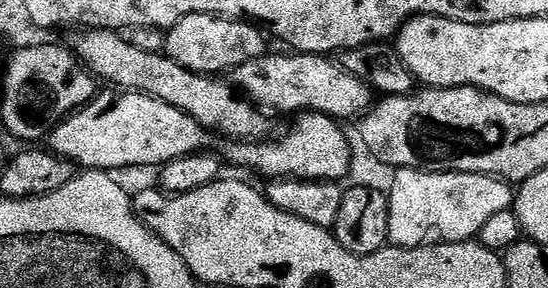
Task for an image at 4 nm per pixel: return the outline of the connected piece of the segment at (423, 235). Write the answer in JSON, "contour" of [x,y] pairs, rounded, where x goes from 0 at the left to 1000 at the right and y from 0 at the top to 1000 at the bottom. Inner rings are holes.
{"contour":[[[728,583],[715,601],[710,684],[710,847],[719,861],[766,861],[785,840],[845,847],[876,823],[883,774],[903,743],[934,726],[938,656],[912,611],[883,611],[865,597],[779,597],[774,583]]]}

